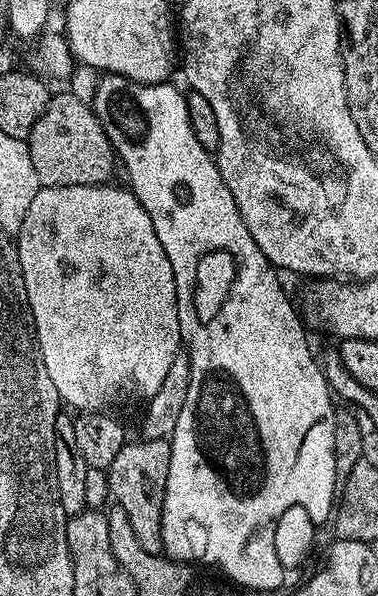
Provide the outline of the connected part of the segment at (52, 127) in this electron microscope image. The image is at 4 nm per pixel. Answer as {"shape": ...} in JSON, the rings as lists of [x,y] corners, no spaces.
{"shape":[[[71,92],[64,94],[55,93],[51,97],[48,108],[40,120],[32,128],[28,139],[30,155],[32,156],[32,168],[36,168],[36,176],[42,186],[101,186],[109,183],[116,170],[116,155],[110,146],[108,136],[100,124],[100,120],[94,115],[94,107],[90,102],[78,99]]]}

